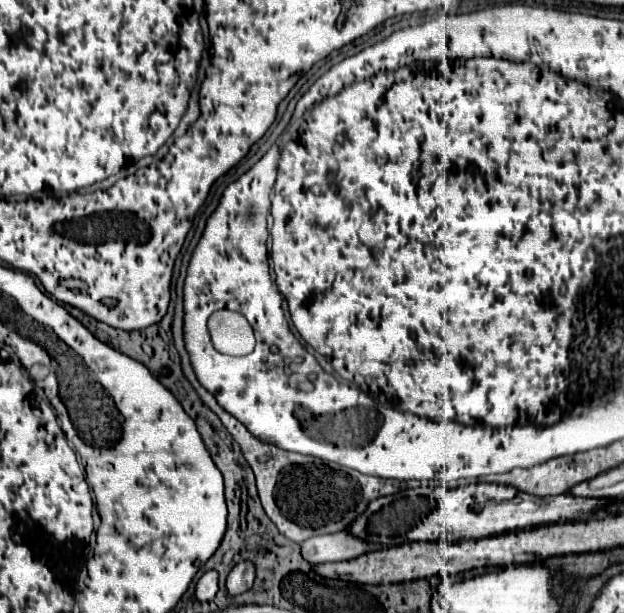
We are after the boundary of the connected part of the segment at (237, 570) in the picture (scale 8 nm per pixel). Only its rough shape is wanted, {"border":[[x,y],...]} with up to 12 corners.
{"border":[[239,562],[227,576],[229,596],[239,596],[253,586],[255,566]]}

